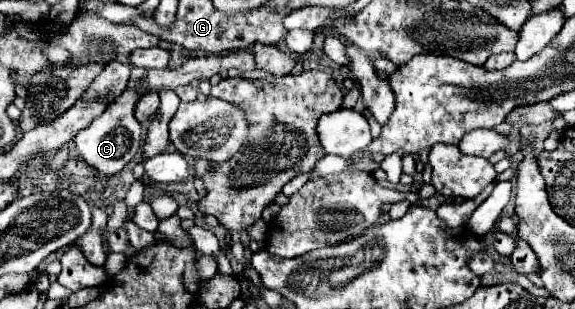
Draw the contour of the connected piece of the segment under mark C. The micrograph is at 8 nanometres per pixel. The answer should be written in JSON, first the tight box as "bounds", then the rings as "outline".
{"bounds":[75,68,145,178],"outline":[[[133,68],[131,70],[131,78],[129,78],[129,84],[131,84],[131,92],[123,94],[119,100],[115,100],[99,118],[95,118],[87,128],[83,128],[77,136],[75,136],[75,146],[77,146],[77,152],[79,156],[95,170],[95,172],[101,172],[105,174],[107,178],[113,178],[117,176],[139,152],[139,146],[141,146],[141,126],[139,122],[135,120],[133,116],[133,106],[135,102],[141,98],[137,92],[135,92],[135,86],[137,86],[137,80],[141,76],[145,76],[145,68]]]}

